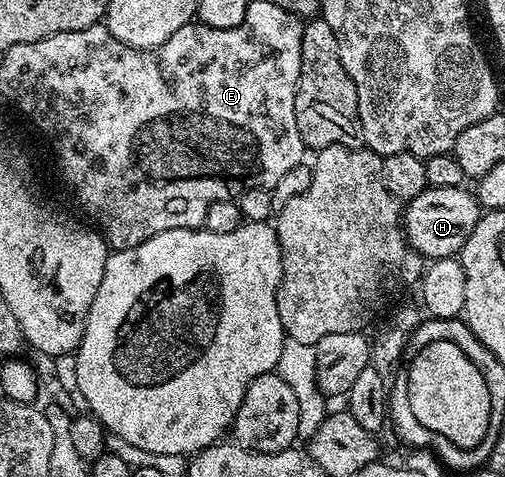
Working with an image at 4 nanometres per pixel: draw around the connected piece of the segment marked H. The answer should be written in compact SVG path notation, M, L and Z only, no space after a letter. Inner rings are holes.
M428 186L403 208L402 226L404 235L408 238L408 246L425 260L450 259L459 256L470 233L474 233L474 225L478 225L482 208L479 199L468 190L467 186L450 189Z

